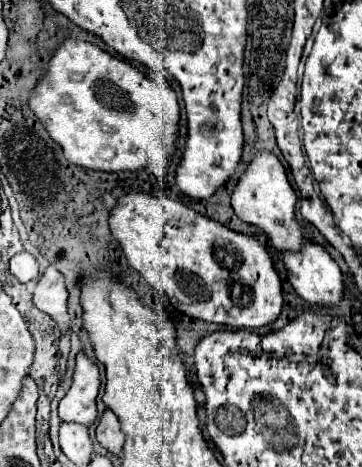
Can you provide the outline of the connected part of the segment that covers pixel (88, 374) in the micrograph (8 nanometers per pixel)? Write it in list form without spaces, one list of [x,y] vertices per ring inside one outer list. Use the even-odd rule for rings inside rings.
[[[80,352],[76,358],[76,372],[74,372],[72,388],[62,398],[60,408],[58,408],[60,420],[92,426],[98,416],[98,410],[96,410],[98,388],[100,388],[98,368],[94,362],[86,358],[84,352]]]

